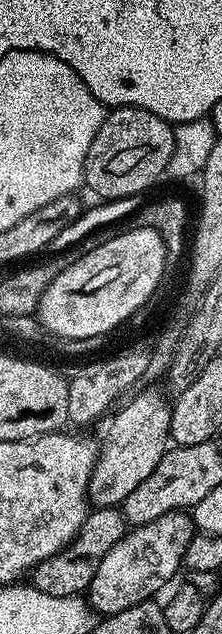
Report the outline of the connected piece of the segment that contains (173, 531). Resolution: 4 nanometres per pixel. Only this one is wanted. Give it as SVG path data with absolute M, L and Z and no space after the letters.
M185 511L169 512L147 524L131 527L108 554L104 554L104 562L100 562L100 570L96 570L96 578L92 578L88 589L88 603L95 613L103 617L116 614L120 610L128 610L140 602L157 597L158 591L173 578L182 568L184 550L188 550L188 542L196 535L193 519Z

